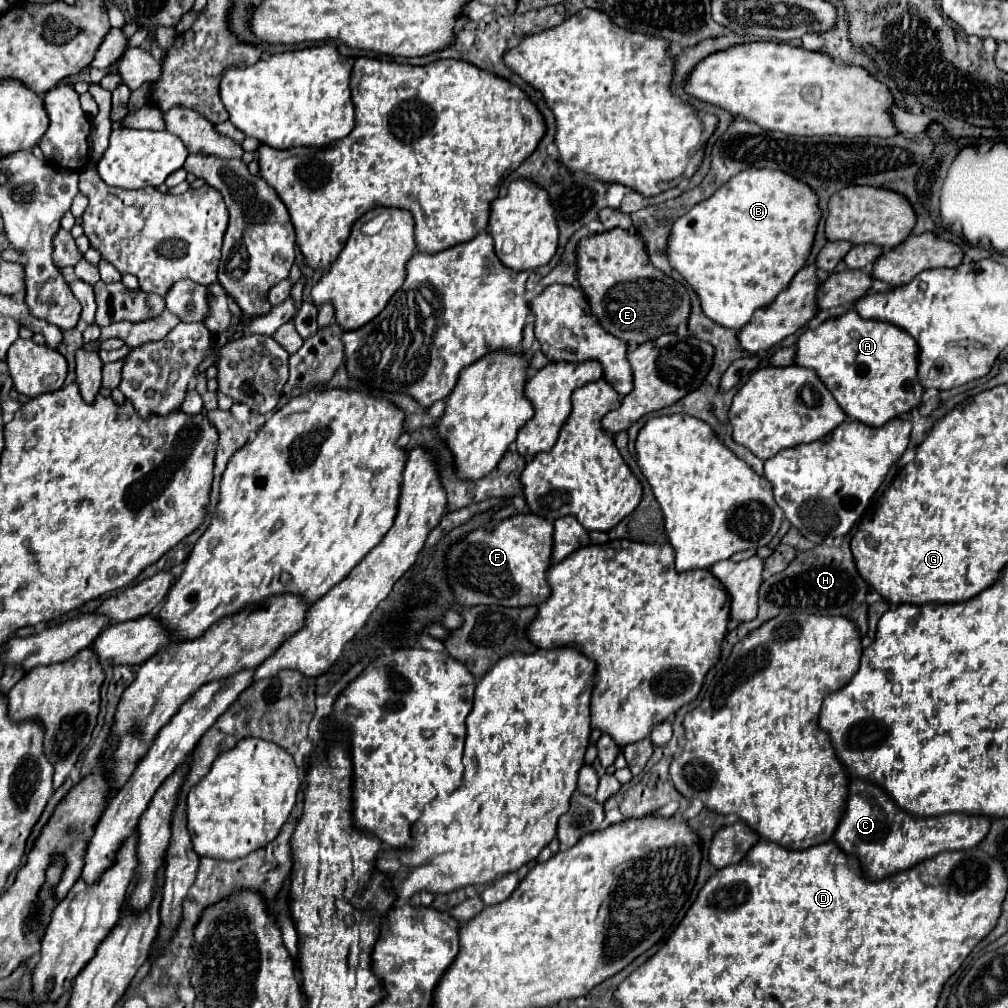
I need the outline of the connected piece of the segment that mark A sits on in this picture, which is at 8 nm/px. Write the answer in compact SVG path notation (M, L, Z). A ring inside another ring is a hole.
M848 310L838 318L828 318L814 330L806 330L800 336L796 348L798 352L794 362L798 366L812 368L834 394L842 410L850 418L856 418L868 426L882 426L884 422L908 414L922 404L924 388L918 382L918 344L910 334L906 334L906 330L900 330L894 324L864 320L854 310Z

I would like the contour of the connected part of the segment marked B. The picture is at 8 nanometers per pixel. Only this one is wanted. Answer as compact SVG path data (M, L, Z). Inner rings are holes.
M750 168L676 220L668 258L696 290L704 314L720 326L740 330L806 264L820 216L818 196L810 186L780 170Z

